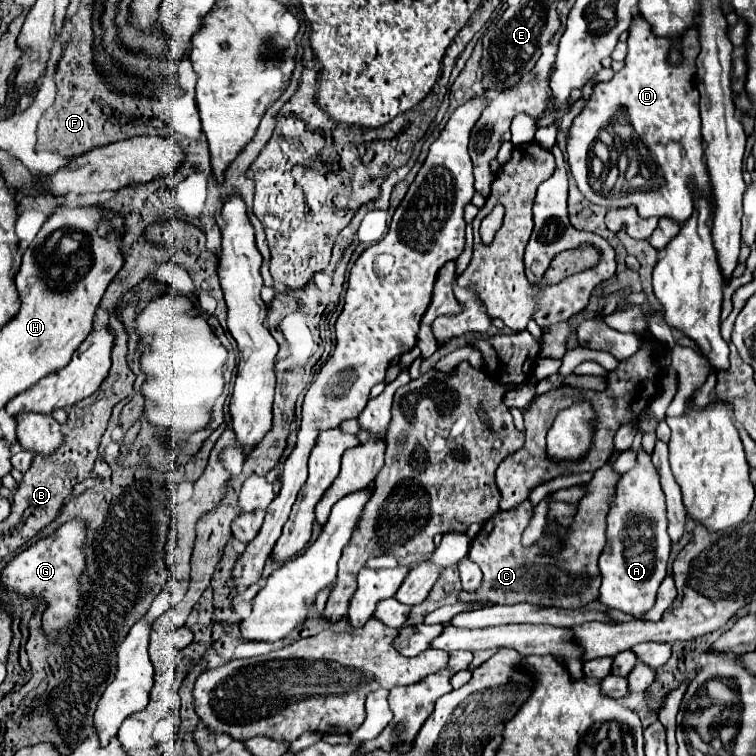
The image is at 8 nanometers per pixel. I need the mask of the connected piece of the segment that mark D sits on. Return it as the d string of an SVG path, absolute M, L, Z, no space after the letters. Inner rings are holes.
M635 13L631 27L629 27L629 53L625 59L625 67L615 73L609 83L595 85L591 101L587 107L573 119L569 129L567 153L569 153L569 167L577 181L579 191L591 201L601 207L609 209L623 209L635 207L643 219L649 217L669 217L683 225L689 215L693 213L695 195L703 195L705 199L713 201L711 179L707 165L703 161L703 139L701 139L701 117L699 109L700 95L695 84L697 55L700 53L699 33L697 29L685 29L681 37L683 47L683 61L679 65L669 63L669 51L673 41L669 37L657 37L651 31L651 25ZM617 115L625 115L627 121L637 131L639 139L651 153L655 163L655 173L645 183L645 189L631 189L627 193L619 193L613 199L607 199L603 193L597 193L589 185L589 155L593 151L593 143L599 131Z

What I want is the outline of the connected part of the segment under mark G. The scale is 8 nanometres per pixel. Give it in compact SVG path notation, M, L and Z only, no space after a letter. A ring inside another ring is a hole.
M79 521L65 523L57 533L47 539L37 541L33 547L21 551L13 557L13 561L3 569L3 585L11 591L39 597L47 603L47 611L43 613L43 629L55 639L59 629L65 629L79 613L79 575L85 569L85 525Z

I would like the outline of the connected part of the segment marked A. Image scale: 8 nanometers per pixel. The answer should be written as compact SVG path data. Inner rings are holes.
M639 447L637 463L619 477L615 499L607 513L607 543L599 557L603 577L599 601L635 617L649 611L655 603L657 589L667 575L669 551L671 539L667 535L667 507L659 471L651 463L651 455Z

